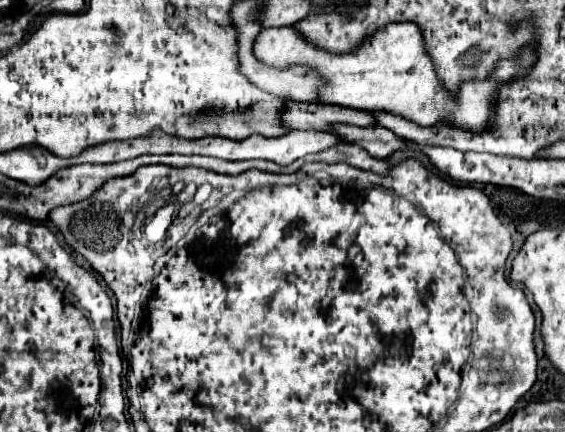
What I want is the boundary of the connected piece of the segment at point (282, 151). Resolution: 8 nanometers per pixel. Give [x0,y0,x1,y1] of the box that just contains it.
[242,130,336,164]

